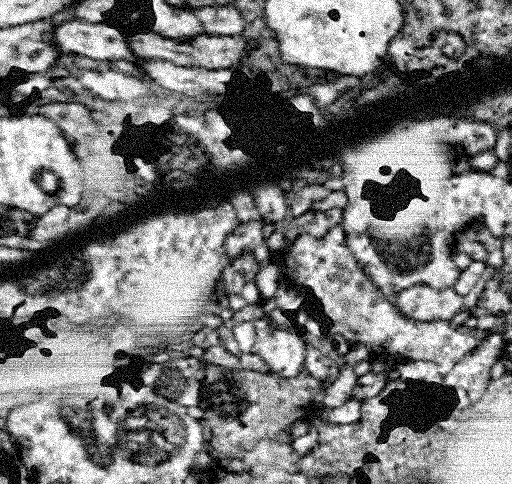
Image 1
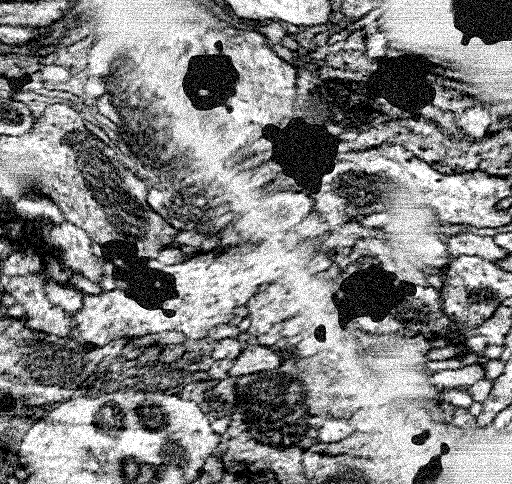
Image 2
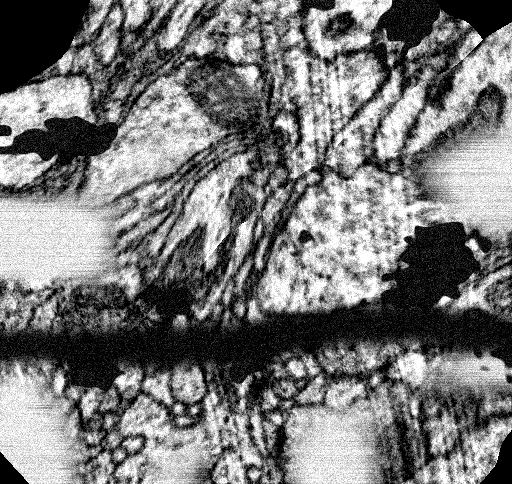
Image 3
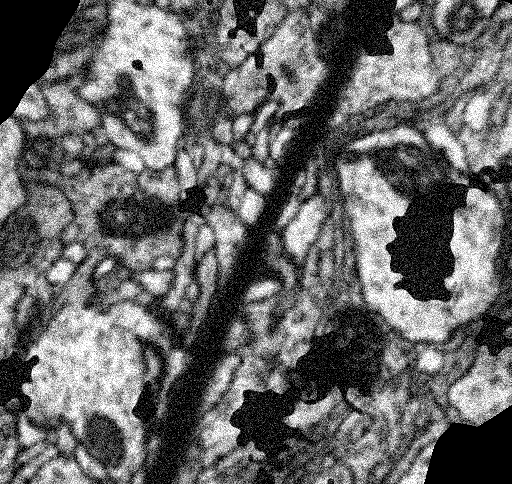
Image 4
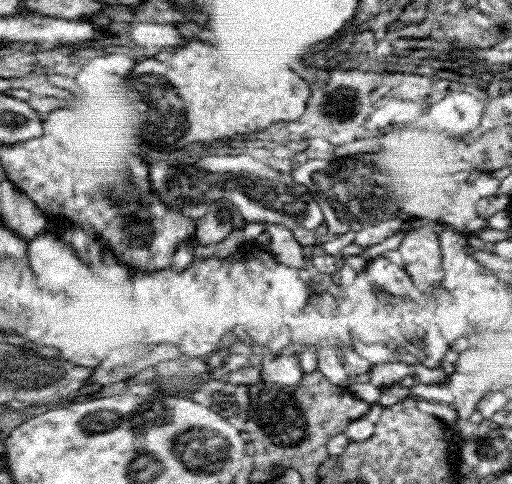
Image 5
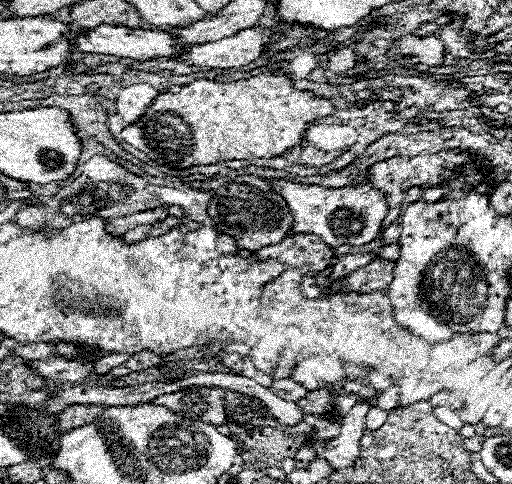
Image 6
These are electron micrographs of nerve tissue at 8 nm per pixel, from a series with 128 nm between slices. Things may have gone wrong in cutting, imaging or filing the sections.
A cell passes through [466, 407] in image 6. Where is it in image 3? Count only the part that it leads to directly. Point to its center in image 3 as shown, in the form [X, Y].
[230, 473]

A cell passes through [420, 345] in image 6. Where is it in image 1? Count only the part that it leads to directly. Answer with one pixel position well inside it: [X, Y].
[348, 304]

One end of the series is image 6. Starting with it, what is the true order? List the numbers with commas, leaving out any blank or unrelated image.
6, 1, 3, 5, 2, 4

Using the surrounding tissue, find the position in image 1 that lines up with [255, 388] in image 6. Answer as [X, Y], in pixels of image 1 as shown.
[231, 367]

